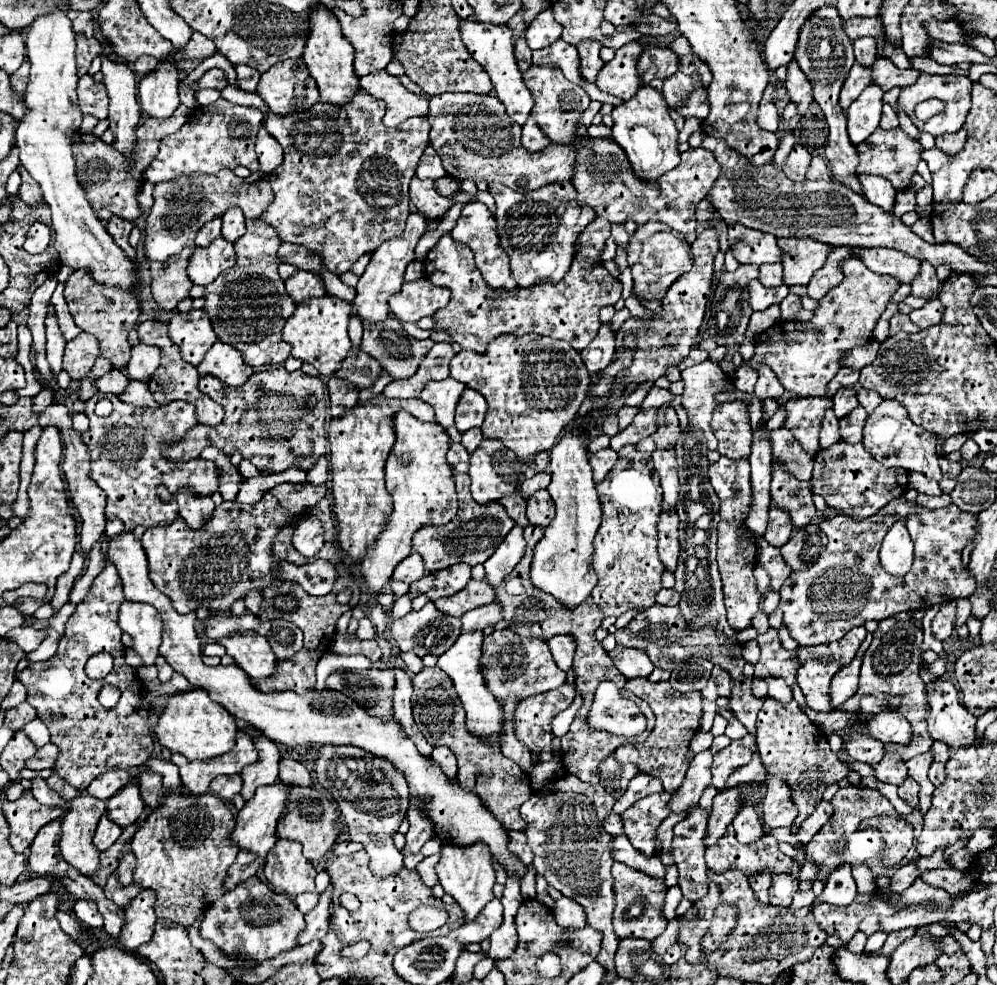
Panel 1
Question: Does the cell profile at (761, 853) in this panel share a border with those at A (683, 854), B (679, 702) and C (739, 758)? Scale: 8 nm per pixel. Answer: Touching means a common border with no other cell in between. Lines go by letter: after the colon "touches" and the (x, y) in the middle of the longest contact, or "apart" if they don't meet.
A: touches (705, 860)
B: apart
C: apart

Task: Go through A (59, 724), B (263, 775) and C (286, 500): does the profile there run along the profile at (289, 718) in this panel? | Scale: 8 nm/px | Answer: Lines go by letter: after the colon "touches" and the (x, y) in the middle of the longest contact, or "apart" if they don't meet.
A: touches (118, 576)
B: touches (263, 733)
C: touches (156, 585)

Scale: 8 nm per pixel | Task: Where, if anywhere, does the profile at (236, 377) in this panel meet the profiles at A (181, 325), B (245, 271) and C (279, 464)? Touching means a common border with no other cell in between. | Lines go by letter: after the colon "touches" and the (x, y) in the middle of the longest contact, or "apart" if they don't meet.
A: touches (206, 353)
B: touches (237, 351)
C: touches (227, 385)

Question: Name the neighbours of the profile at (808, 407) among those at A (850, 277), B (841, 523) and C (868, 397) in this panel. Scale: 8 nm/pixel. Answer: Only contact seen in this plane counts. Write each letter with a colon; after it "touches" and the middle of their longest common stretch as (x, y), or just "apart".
A: touches (809, 396)
B: apart
C: apart

